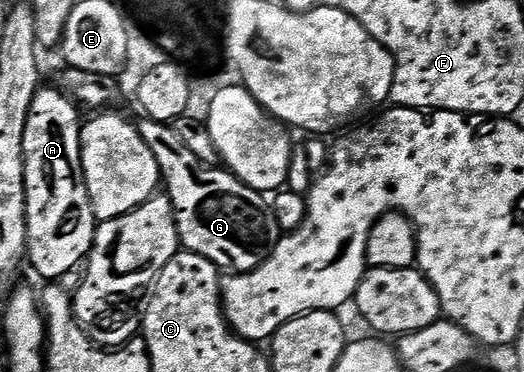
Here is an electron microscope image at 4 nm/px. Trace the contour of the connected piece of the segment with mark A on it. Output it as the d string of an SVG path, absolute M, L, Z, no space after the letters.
M40 87L39 93L33 98L33 106L29 110L29 118L25 124L25 202L27 203L27 260L36 268L36 273L40 277L47 272L56 272L60 278L66 277L67 272L71 272L75 267L82 265L87 257L91 254L91 248L95 245L95 229L97 221L95 211L91 205L89 198L89 190L85 182L85 174L83 173L83 163L81 162L81 119L79 120L80 109L74 100L67 95L66 92L58 87L47 88Z

